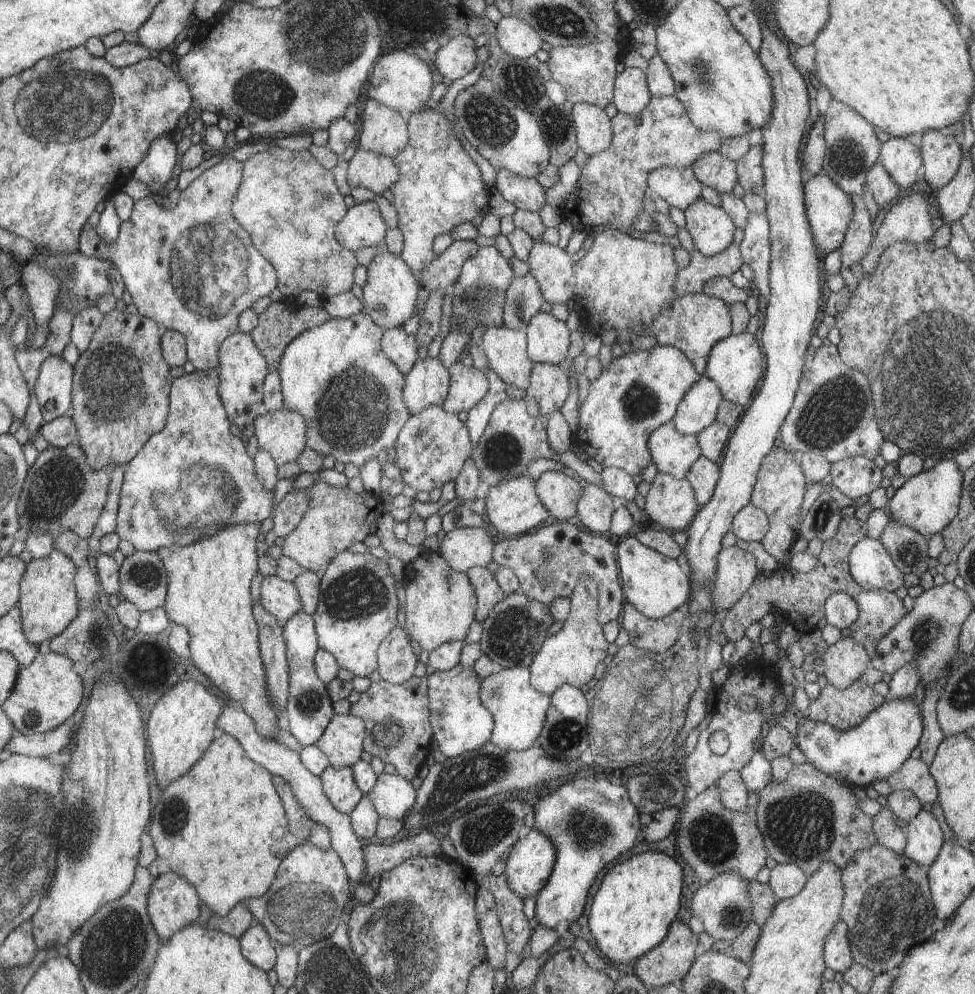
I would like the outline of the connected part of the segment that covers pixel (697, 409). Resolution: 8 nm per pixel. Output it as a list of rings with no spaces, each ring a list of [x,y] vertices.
[[[704,376],[682,399],[674,415],[673,423],[678,432],[686,435],[697,435],[705,430],[717,420],[717,411],[724,397],[720,386],[715,380],[710,380]]]

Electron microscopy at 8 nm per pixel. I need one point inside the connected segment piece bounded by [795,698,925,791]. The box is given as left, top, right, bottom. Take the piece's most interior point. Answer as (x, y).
(872, 751)

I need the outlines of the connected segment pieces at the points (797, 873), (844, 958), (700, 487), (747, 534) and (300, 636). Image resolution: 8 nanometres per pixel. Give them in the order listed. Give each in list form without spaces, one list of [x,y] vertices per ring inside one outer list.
[[[777,864],[770,875],[770,888],[775,892],[778,900],[796,896],[805,884],[809,882],[809,874],[795,864]]]
[[[840,919],[834,930],[830,932],[829,939],[826,940],[826,966],[832,973],[846,972],[852,966],[852,956],[848,948],[848,936],[846,936],[848,926]]]
[[[701,457],[693,464],[692,470],[686,475],[686,480],[690,481],[690,486],[694,490],[696,502],[700,506],[709,502],[713,498],[714,488],[717,488],[718,476],[721,476],[721,468],[718,468],[718,463],[708,460],[706,457]]]
[[[748,503],[733,519],[731,531],[738,540],[758,542],[769,532],[769,517],[761,508]]]
[[[298,612],[288,619],[283,627],[286,654],[289,666],[288,702],[284,712],[284,727],[303,746],[316,745],[333,719],[333,701],[326,683],[317,675],[316,654],[320,641],[317,637],[316,621],[313,615]]]

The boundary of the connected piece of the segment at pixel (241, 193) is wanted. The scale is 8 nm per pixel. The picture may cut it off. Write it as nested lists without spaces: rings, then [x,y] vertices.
[[[273,143],[268,150],[253,153],[243,164],[244,182],[234,198],[233,212],[238,224],[252,237],[254,248],[277,269],[277,287],[283,296],[299,297],[304,290],[314,290],[323,300],[354,288],[354,284],[358,284],[358,268],[362,268],[362,260],[358,260],[358,252],[347,249],[337,239],[338,223],[350,210],[346,196],[342,195],[342,184],[338,184],[338,176],[334,176],[330,168],[325,168],[309,149],[291,151]]]

